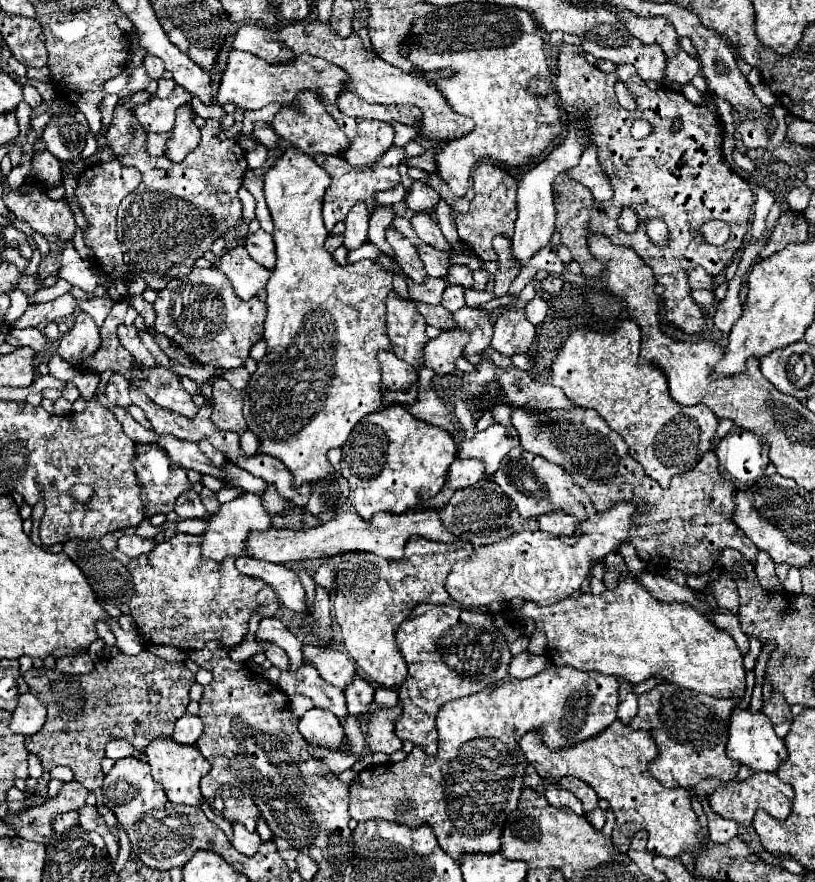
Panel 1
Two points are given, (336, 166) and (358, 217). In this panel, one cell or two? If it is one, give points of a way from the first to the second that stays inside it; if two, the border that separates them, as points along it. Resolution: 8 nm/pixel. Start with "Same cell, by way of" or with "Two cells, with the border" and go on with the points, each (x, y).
Two cells, with the border (345, 221), (347, 215), (349, 214), (349, 211), (358, 202), (361, 202), (362, 204), (364, 204), (364, 206), (367, 206), (370, 216)

